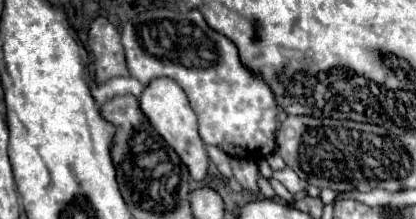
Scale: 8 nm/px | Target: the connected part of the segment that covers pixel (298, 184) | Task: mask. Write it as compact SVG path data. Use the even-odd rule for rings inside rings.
M286 167L284 171L274 171L272 177L278 179L290 193L300 193L300 191L304 191L308 187L306 181L302 181L290 167Z

